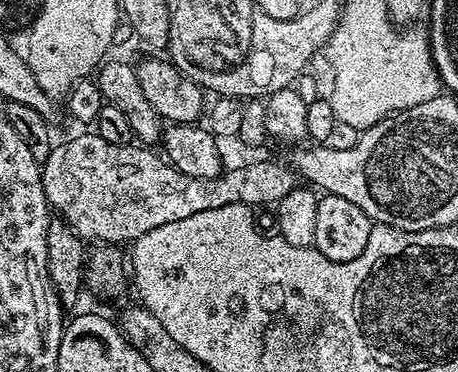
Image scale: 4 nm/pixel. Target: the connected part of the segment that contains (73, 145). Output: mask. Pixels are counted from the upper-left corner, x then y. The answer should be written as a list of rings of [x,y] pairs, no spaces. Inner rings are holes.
[[[95,132],[80,133],[84,134],[70,139],[69,142],[62,143],[61,146],[60,143],[53,145],[49,158],[42,163],[42,177],[44,179],[44,197],[47,205],[65,222],[68,222],[70,228],[74,228],[74,232],[78,232],[78,236],[88,244],[123,244],[122,242],[131,244],[136,239],[146,236],[146,232],[154,232],[154,228],[162,228],[162,224],[174,224],[174,220],[186,220],[186,216],[195,216],[198,212],[210,212],[210,208],[226,208],[226,204],[242,204],[253,208],[259,208],[259,206],[272,208],[282,200],[282,196],[286,196],[291,190],[297,189],[298,186],[298,178],[291,165],[284,163],[283,166],[282,163],[275,162],[275,160],[258,164],[246,164],[245,166],[233,166],[225,169],[218,176],[186,176],[186,172],[178,172],[178,168],[174,168],[171,162],[165,160],[155,149],[149,148],[147,145],[119,146],[118,144],[110,144],[110,140],[102,140],[100,135]]]

